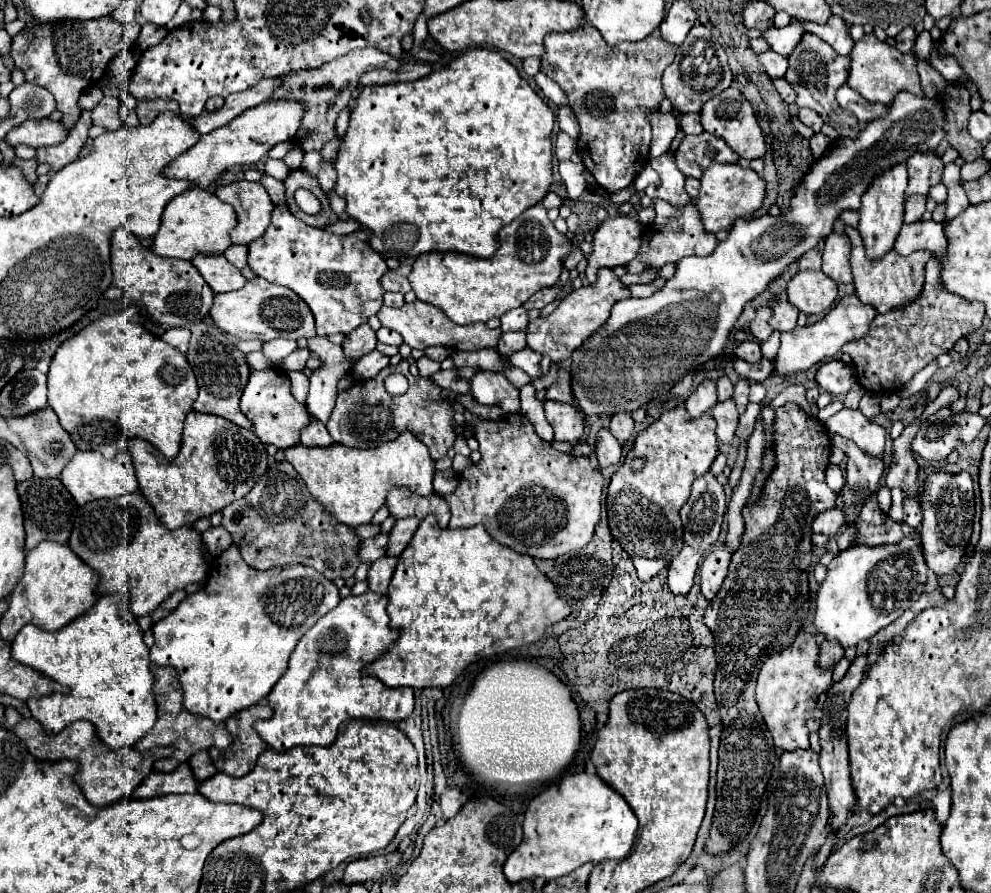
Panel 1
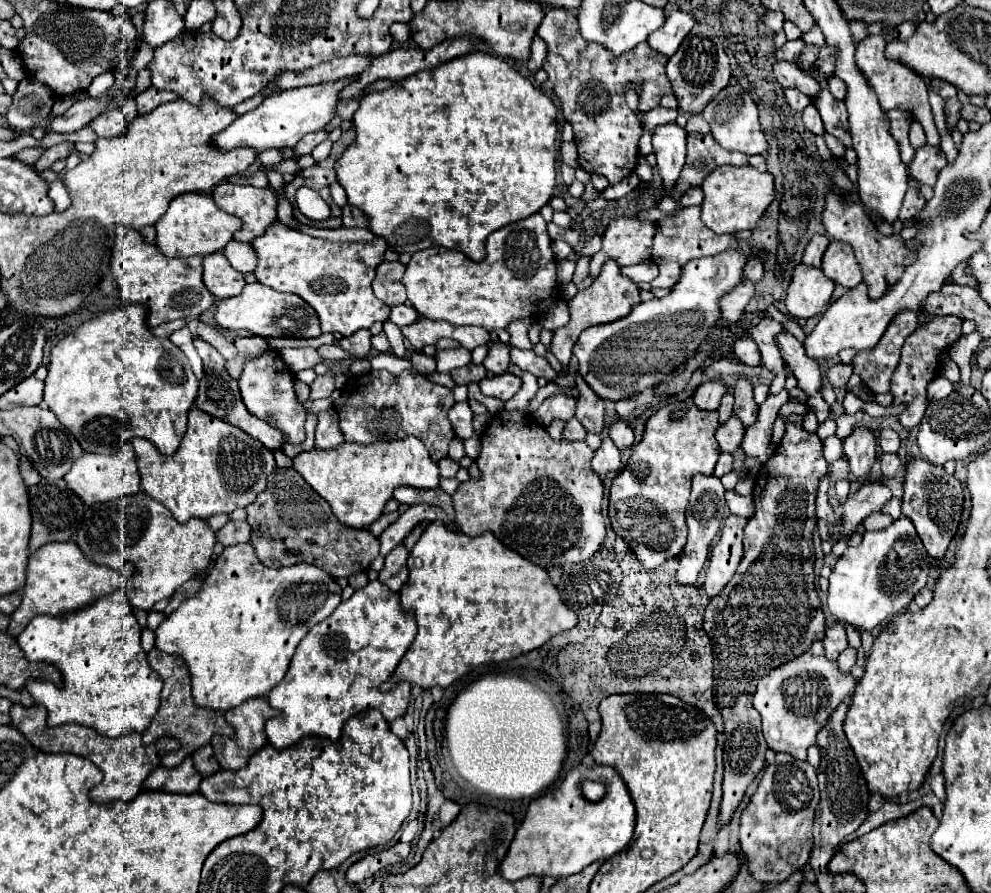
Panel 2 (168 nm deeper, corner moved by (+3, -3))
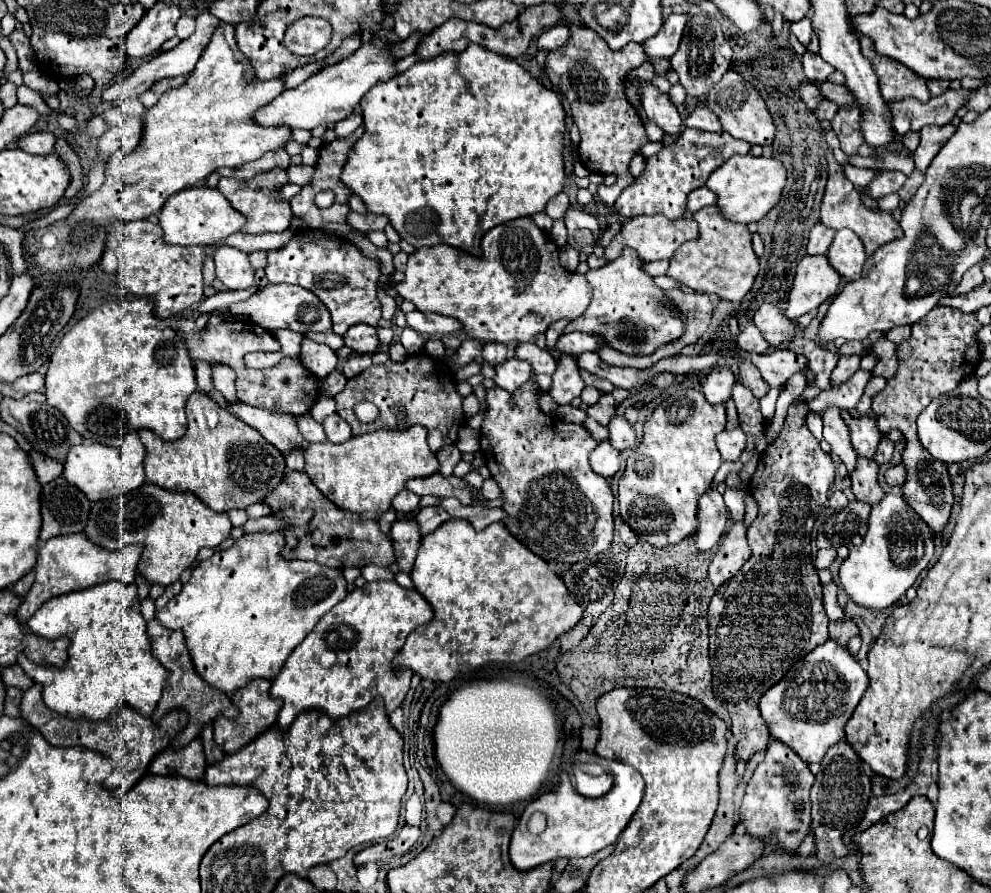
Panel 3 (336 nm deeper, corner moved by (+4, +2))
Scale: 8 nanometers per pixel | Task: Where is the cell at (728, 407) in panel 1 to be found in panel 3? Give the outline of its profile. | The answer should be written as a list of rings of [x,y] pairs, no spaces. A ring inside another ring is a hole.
[[[741,428],[723,430],[721,434],[717,434],[717,448],[725,462],[739,460],[741,452],[745,450],[745,432]]]

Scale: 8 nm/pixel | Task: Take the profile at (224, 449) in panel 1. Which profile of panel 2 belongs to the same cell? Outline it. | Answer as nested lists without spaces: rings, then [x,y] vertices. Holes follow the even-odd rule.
[[[192,407],[188,411],[188,431],[178,447],[178,451],[170,457],[158,453],[158,449],[148,439],[132,439],[134,451],[136,451],[136,465],[140,471],[140,485],[146,495],[160,501],[178,523],[186,523],[192,517],[208,519],[216,513],[232,513],[238,507],[250,505],[260,491],[266,487],[266,479],[276,467],[274,455],[268,447],[264,447],[260,441],[246,435],[242,429],[236,429],[234,425],[216,419],[204,411],[198,411]]]

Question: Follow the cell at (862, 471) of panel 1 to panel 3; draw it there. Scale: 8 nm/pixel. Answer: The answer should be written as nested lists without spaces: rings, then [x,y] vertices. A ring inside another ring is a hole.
[[[851,416],[845,422],[851,430],[851,442],[855,452],[863,458],[871,458],[881,440],[881,432],[877,428],[875,416]]]

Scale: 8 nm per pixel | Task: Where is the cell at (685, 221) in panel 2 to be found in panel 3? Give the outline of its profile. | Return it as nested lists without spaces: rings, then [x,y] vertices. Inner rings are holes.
[[[707,206],[695,212],[695,220],[699,224],[699,240],[685,242],[671,258],[671,266],[667,276],[679,280],[701,294],[715,294],[723,300],[739,302],[753,286],[753,280],[759,272],[759,260],[755,260],[755,252],[751,248],[751,232],[747,226],[739,226],[735,222],[727,222],[717,206]]]

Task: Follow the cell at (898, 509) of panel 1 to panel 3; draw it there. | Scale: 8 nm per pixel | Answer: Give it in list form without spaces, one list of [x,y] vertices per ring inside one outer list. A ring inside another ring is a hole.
[[[885,494],[879,504],[871,506],[869,530],[863,544],[851,548],[849,558],[841,564],[841,586],[859,606],[885,610],[915,584],[933,560],[933,550],[933,530],[907,506],[901,494]]]

